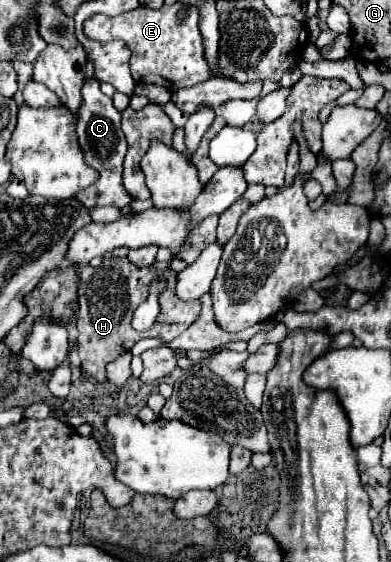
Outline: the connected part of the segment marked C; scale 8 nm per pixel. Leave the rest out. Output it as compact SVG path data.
M89 80L83 86L83 104L79 106L79 116L75 116L75 132L79 138L79 146L83 148L83 156L91 168L99 172L99 180L91 184L91 188L83 188L79 196L75 196L83 206L117 206L123 208L131 204L131 196L123 186L123 158L127 154L127 140L121 130L121 112L113 106L113 100L99 90L99 80Z

